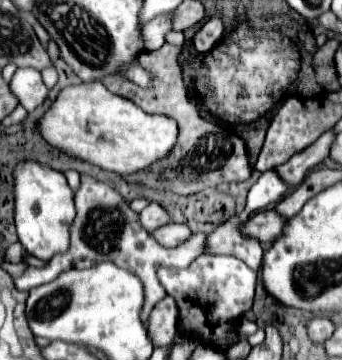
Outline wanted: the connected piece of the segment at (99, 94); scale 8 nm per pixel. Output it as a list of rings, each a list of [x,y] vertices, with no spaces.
[[[101,81],[65,87],[39,121],[39,129],[49,145],[125,177],[167,159],[179,135],[175,119],[141,111],[133,101],[107,91]]]

